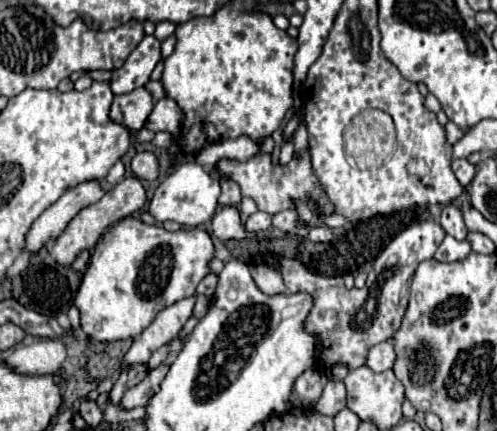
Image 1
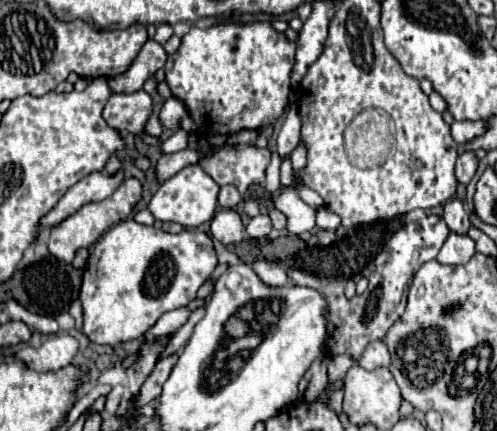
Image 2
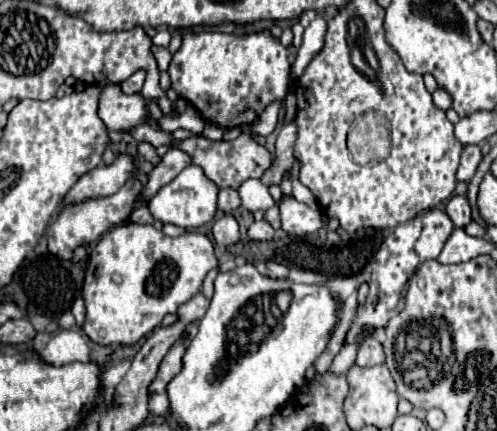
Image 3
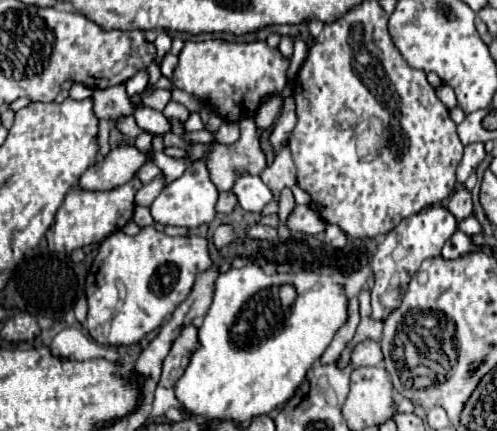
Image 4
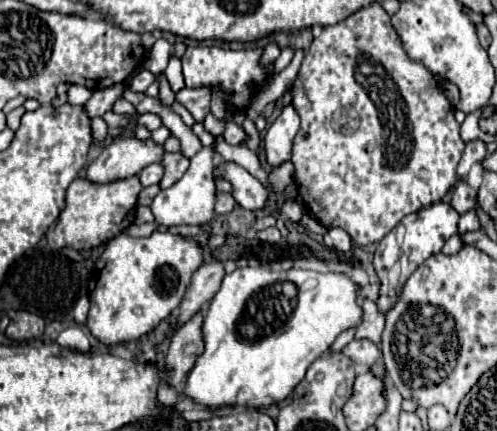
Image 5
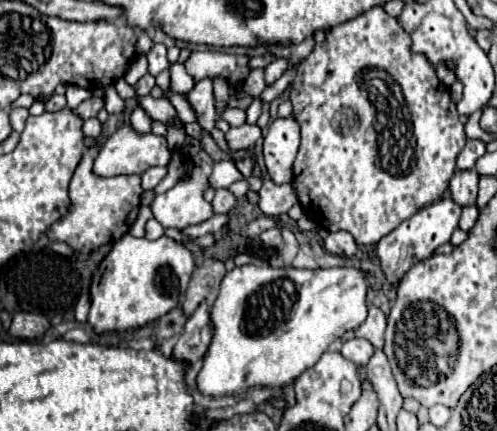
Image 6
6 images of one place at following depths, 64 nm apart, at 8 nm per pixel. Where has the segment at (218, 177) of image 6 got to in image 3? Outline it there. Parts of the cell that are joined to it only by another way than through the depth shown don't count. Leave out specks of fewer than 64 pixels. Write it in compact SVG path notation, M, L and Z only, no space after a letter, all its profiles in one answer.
M246 180L240 188L240 198L242 198L242 206L250 212L256 212L256 210L268 210L274 206L274 198L270 196L268 192L268 186L262 184L260 180Z

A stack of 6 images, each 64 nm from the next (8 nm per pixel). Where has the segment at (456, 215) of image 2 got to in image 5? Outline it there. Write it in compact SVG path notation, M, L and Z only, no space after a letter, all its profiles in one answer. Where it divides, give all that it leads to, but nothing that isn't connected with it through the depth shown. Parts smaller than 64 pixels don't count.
M460 180L460 182L454 186L450 204L452 204L452 208L454 208L458 214L466 214L466 212L472 210L474 204L476 204L476 190L470 188L464 180Z

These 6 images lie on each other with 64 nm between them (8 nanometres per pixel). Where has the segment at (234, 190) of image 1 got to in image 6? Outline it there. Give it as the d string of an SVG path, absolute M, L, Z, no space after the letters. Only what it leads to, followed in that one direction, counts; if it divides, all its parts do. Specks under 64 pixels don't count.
M218 188L216 194L214 194L214 200L212 200L212 206L214 206L214 214L226 214L234 208L236 204L236 196L232 192L228 192L226 188Z

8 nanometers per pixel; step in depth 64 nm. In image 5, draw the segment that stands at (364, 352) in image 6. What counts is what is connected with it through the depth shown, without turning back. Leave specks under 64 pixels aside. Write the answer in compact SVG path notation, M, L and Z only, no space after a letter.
M352 340L344 350L342 350L352 362L360 364L360 366L372 366L376 364L376 360L382 360L382 352L376 344L372 344L370 340Z

